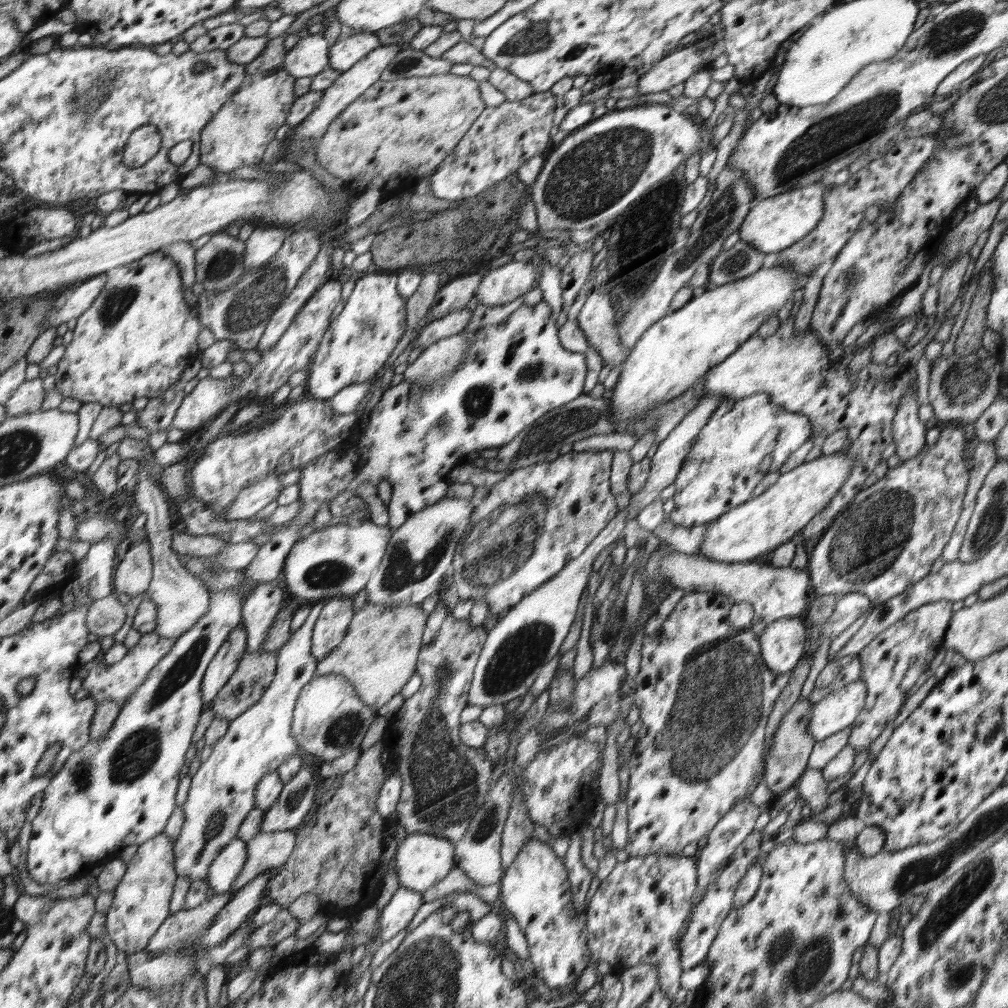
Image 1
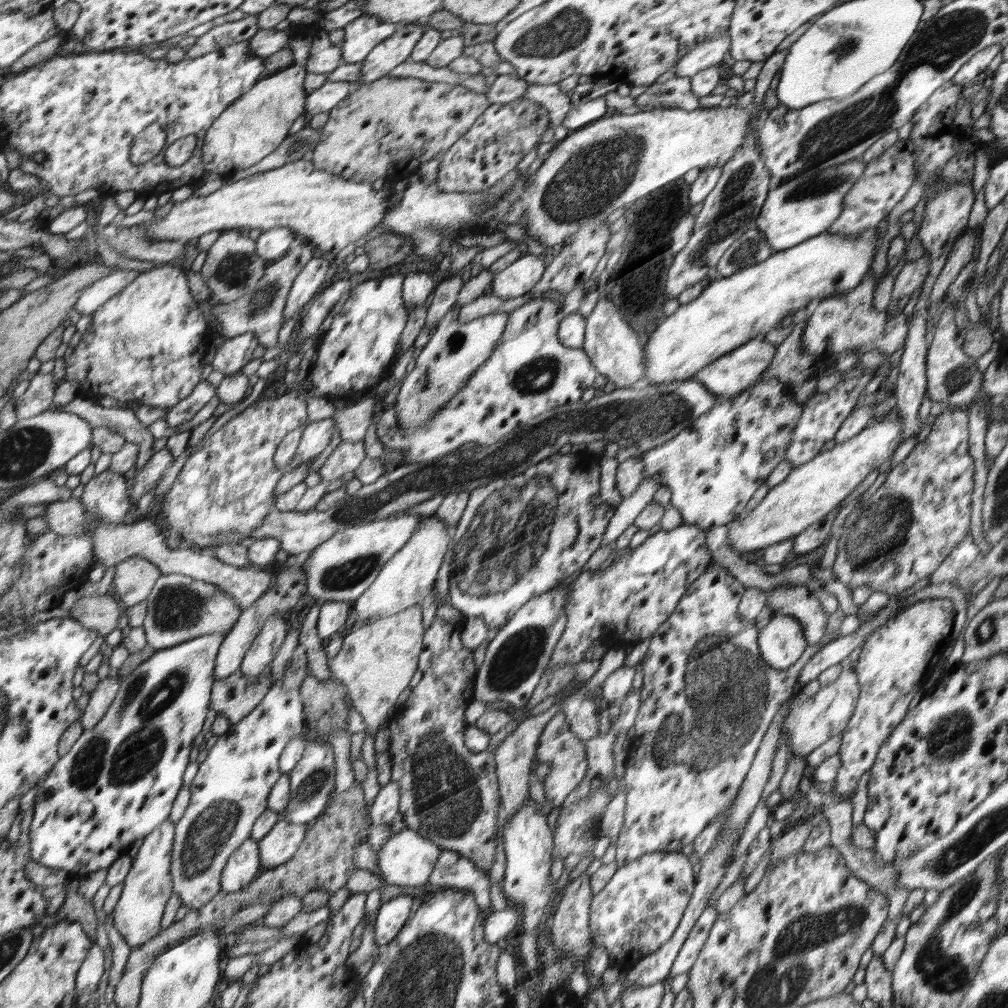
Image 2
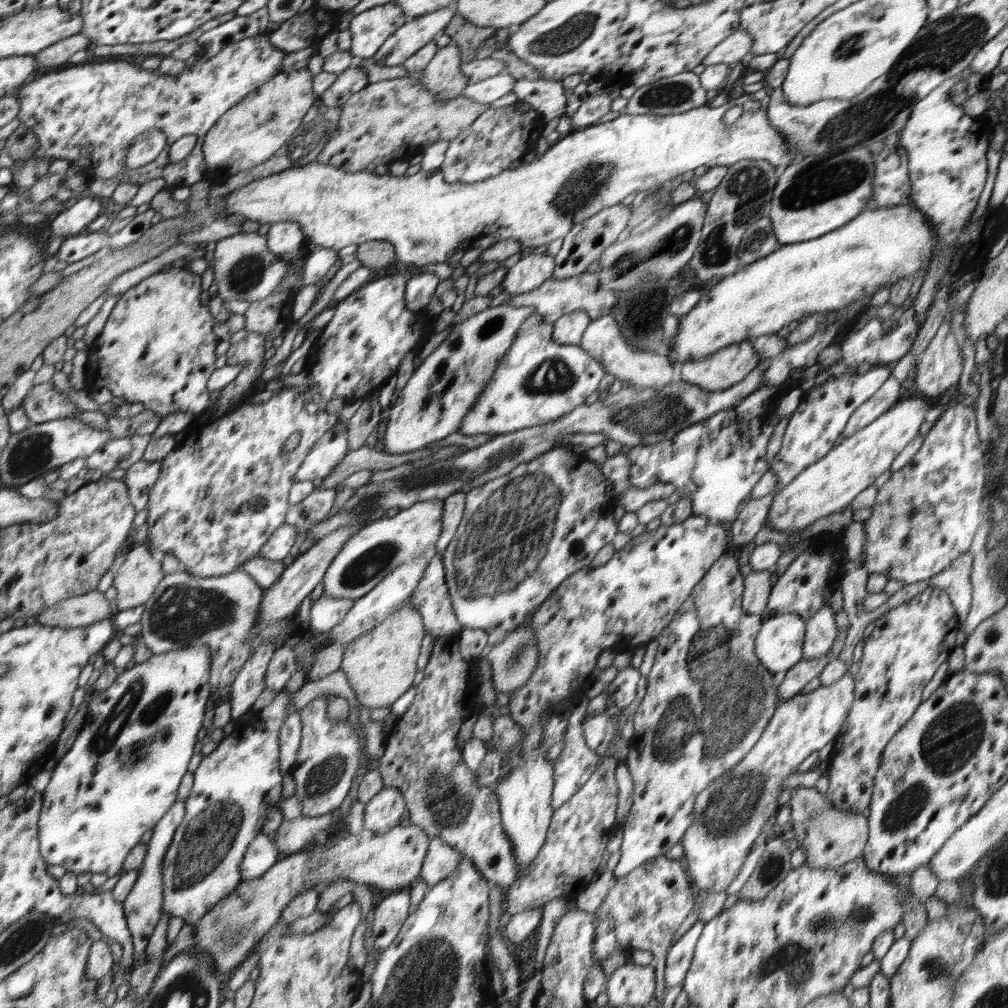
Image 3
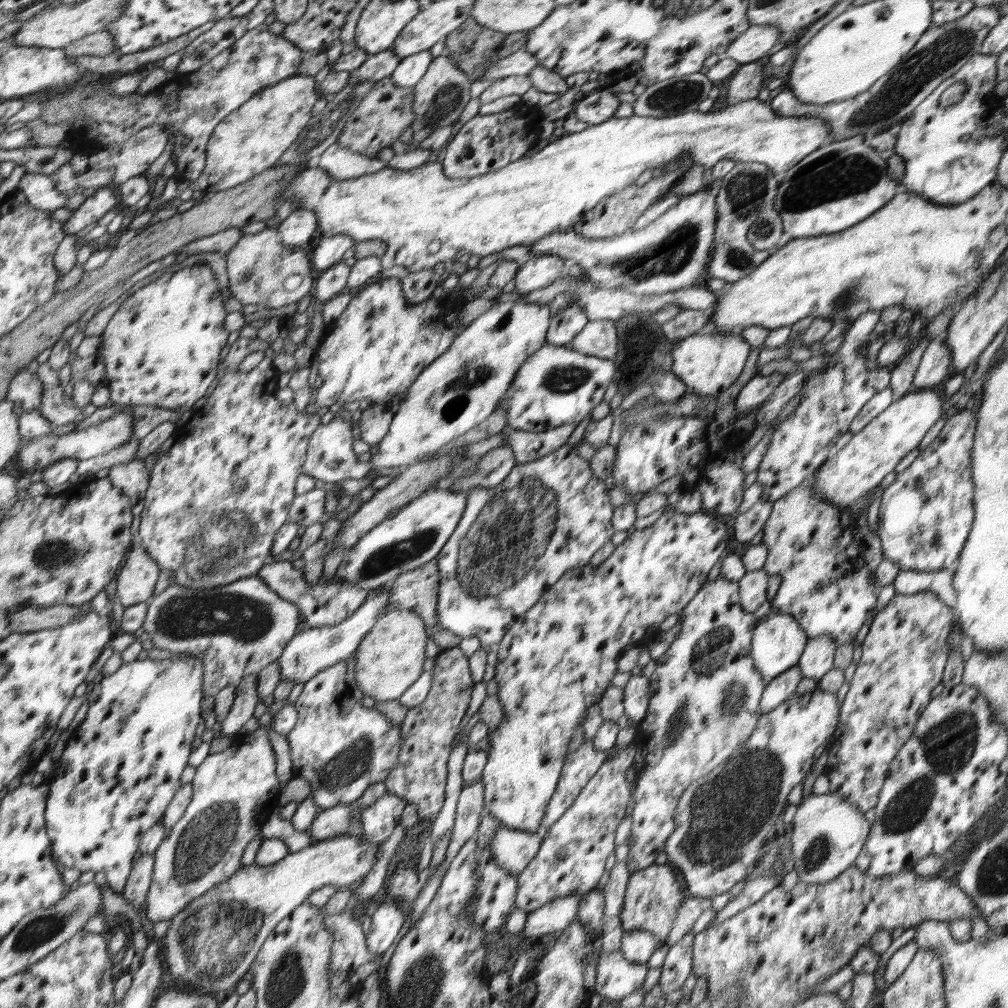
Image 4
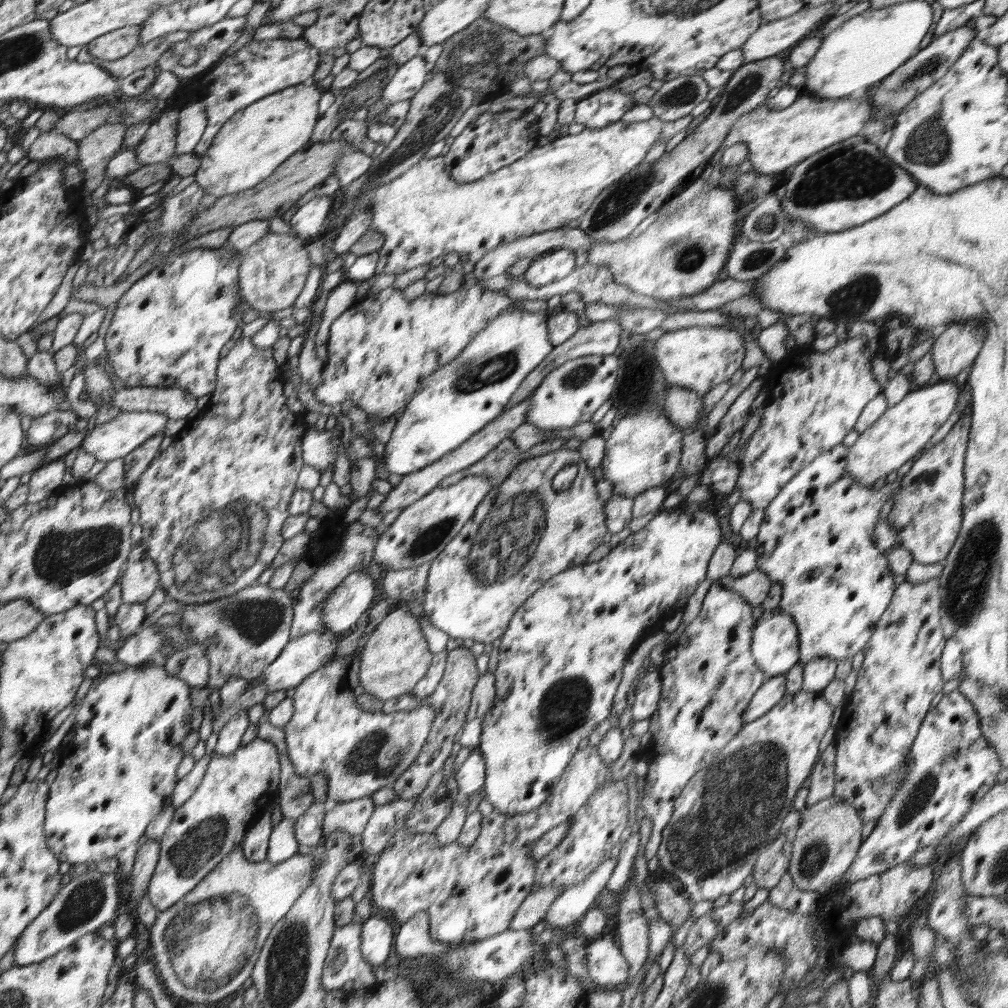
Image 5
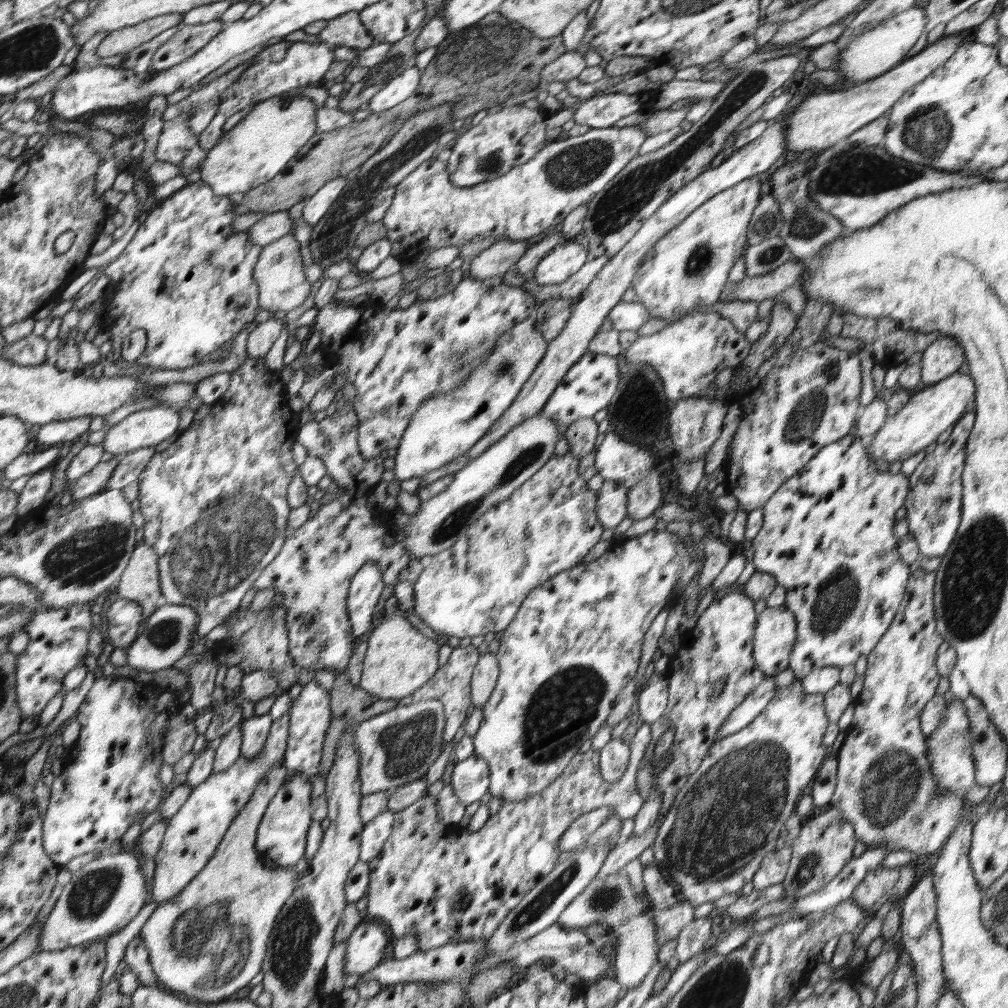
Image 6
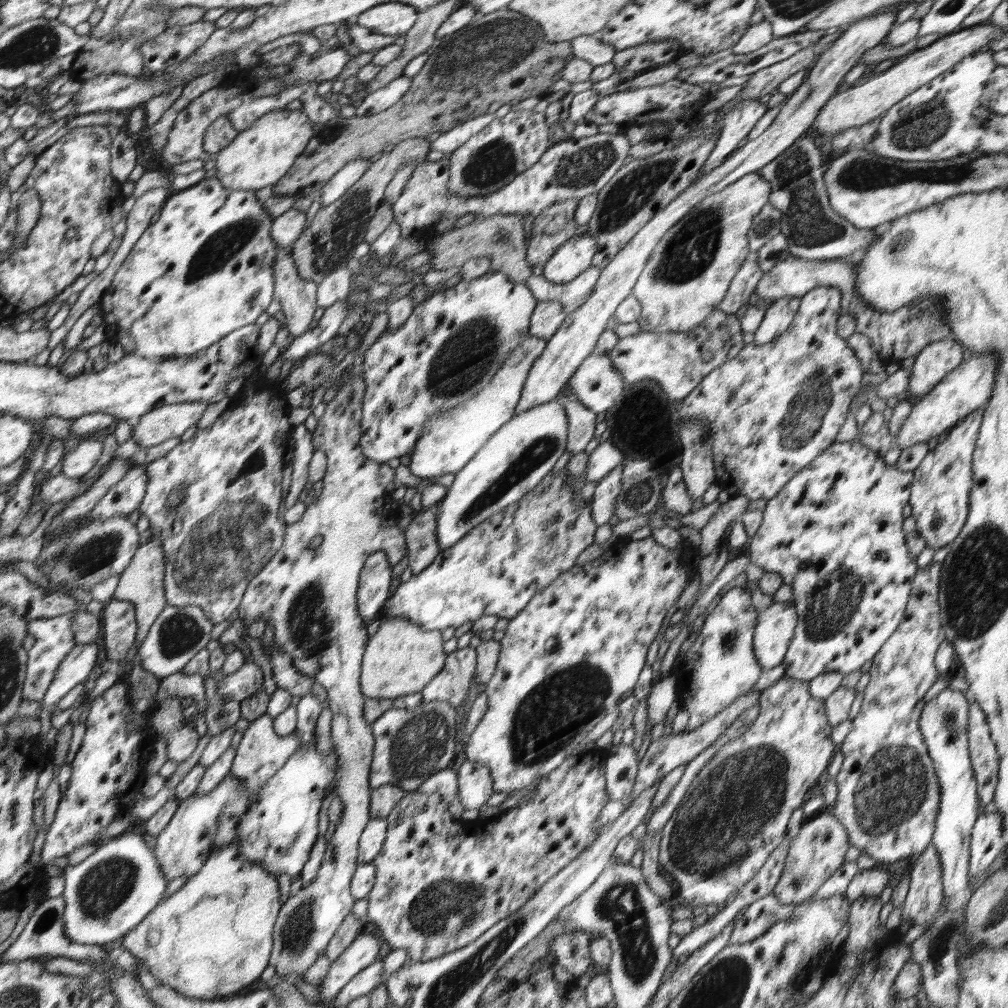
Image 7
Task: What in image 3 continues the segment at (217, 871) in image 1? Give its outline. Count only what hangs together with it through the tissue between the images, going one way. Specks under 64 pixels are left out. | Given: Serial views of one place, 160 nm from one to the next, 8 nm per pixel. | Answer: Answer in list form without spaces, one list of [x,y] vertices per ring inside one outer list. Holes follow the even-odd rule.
[[[258,833],[241,862],[241,880],[262,876],[280,858],[271,835]]]

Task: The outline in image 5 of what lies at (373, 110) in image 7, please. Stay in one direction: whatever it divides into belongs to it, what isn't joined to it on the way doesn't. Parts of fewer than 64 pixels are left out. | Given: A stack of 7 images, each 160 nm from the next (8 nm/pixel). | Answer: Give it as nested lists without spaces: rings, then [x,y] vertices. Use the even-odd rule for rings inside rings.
[[[422,55],[409,58],[396,70],[392,79],[388,82],[382,94],[382,100],[386,105],[393,105],[405,100],[412,100],[416,92],[426,83],[426,69]]]

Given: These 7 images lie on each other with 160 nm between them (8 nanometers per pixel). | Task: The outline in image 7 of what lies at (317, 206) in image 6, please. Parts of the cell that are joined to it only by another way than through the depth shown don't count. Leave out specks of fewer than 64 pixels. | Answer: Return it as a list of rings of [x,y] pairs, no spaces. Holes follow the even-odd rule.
[[[370,158],[354,160],[346,164],[332,179],[321,188],[321,208],[340,200],[341,196],[364,175],[372,165]]]

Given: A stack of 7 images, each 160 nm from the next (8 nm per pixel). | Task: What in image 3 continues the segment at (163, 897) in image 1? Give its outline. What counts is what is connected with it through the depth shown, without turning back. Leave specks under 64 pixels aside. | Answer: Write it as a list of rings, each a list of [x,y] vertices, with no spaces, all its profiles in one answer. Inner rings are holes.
[[[178,800],[171,809],[161,818],[157,826],[153,828],[153,835],[147,843],[146,856],[139,867],[139,875],[132,887],[131,893],[121,902],[124,909],[124,918],[128,930],[133,938],[134,960],[136,960],[149,943],[149,938],[154,932],[160,917],[163,915],[163,886],[162,886],[162,861],[170,843],[172,842],[175,830],[179,827],[185,815],[185,801]]]

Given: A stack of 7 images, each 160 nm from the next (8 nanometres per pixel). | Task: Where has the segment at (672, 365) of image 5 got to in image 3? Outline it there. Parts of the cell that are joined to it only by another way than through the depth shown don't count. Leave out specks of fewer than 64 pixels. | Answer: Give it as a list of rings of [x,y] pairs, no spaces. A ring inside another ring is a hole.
[[[751,340],[742,341],[706,358],[684,362],[681,380],[710,392],[726,390],[746,378],[762,359]]]

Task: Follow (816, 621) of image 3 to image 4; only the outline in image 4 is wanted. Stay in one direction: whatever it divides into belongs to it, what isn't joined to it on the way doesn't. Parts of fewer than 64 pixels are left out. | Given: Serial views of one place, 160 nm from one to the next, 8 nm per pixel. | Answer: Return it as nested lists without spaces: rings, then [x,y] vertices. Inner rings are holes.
[[[830,636],[807,640],[798,662],[803,678],[816,679],[818,682],[826,672],[832,670],[837,648],[838,644],[830,640]]]

